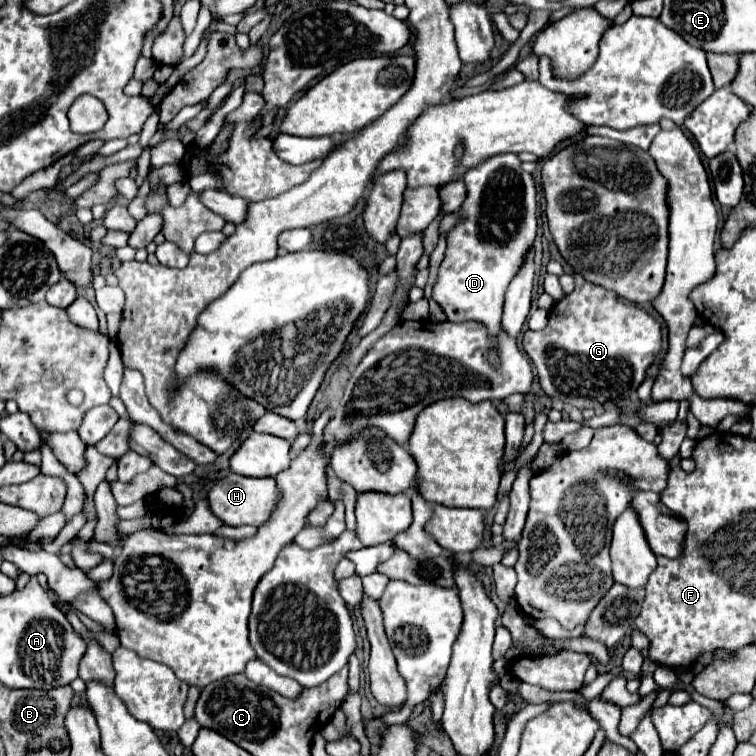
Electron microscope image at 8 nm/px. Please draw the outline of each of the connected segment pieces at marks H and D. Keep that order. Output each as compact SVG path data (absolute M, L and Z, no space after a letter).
M229 474L221 478L209 492L207 496L211 510L215 516L219 516L227 526L261 526L269 520L271 512L275 510L277 502L281 500L281 490L275 482L275 478L249 478L249 476L239 476L239 474Z
M495 154L469 168L463 176L467 200L459 224L447 234L447 252L439 266L431 298L443 308L449 322L483 322L491 336L501 328L503 300L509 278L517 272L525 250L533 246L537 232L537 186L521 168L517 154Z

